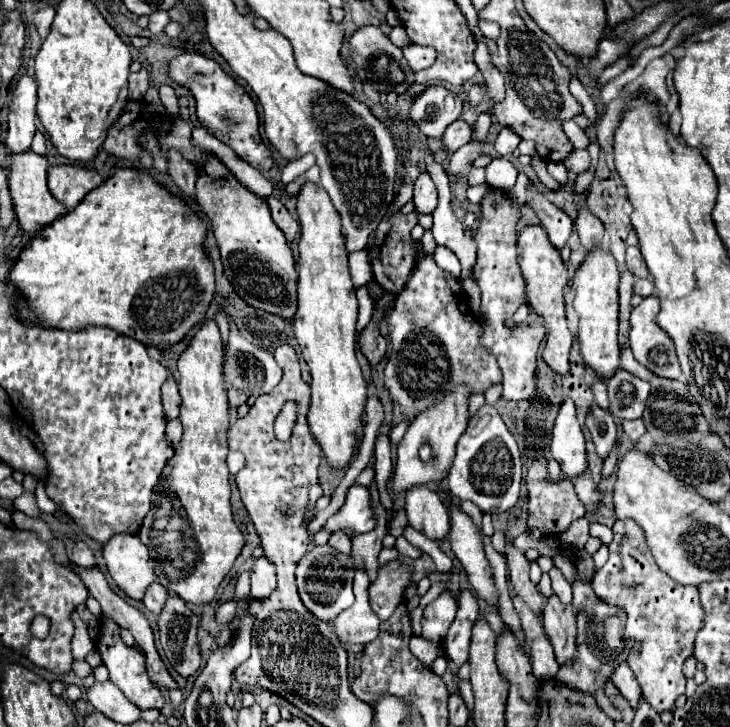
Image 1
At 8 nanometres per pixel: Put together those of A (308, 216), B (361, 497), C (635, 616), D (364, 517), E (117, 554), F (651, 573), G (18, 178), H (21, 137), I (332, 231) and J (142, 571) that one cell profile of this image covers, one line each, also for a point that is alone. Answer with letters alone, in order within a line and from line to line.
A I
B D
C F
E J
G
H

